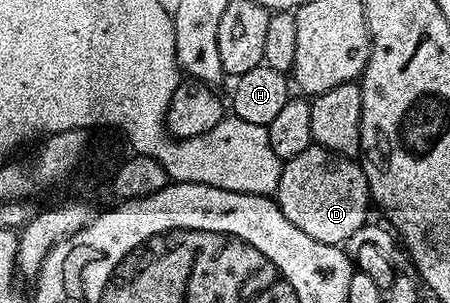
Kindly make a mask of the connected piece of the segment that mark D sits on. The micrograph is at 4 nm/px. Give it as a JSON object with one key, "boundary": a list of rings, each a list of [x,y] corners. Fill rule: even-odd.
{"boundary":[[[317,146],[305,148],[296,154],[296,158],[283,163],[276,203],[284,218],[288,218],[292,226],[300,226],[308,238],[339,246],[345,245],[352,234],[363,231],[366,211],[372,208],[368,182],[362,173],[361,163],[357,159]]]}

